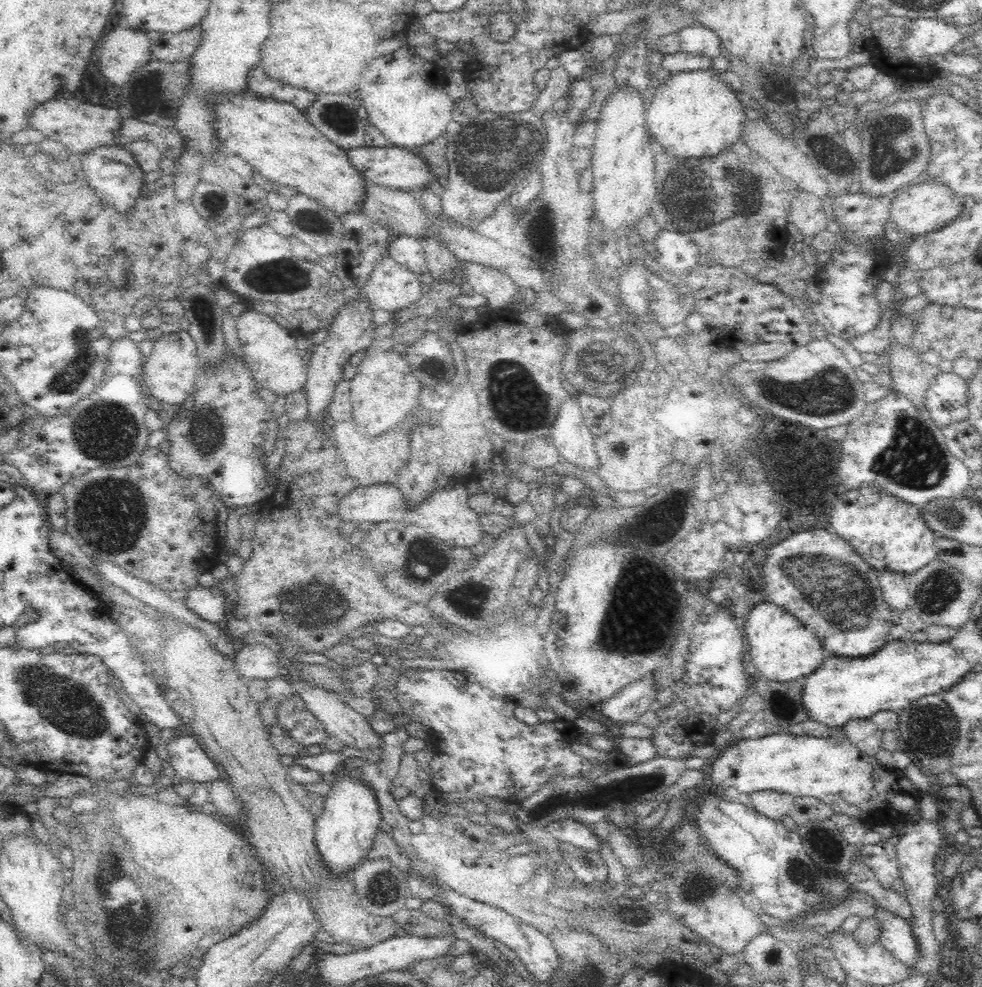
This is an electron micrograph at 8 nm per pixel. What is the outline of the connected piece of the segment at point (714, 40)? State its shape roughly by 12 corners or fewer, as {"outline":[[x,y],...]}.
{"outline":[[692,24],[677,32],[681,51],[722,63],[719,36]]}

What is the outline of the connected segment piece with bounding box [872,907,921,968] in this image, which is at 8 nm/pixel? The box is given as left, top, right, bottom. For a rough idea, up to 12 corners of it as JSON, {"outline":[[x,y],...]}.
{"outline":[[880,907],[879,942],[910,968],[921,955],[910,923]]}

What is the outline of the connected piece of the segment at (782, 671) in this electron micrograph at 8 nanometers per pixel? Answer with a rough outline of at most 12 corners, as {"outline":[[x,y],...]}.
{"outline":[[764,601],[744,630],[758,672],[777,682],[822,664],[820,640]]}

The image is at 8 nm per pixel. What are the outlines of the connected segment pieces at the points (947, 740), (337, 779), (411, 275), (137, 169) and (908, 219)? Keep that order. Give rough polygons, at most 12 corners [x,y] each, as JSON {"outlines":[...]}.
{"outlines":[[[940,694],[898,713],[915,768],[949,771],[958,721]],[[328,777],[315,843],[333,874],[356,871],[382,820],[374,791]],[[389,254],[360,294],[381,318],[425,305],[419,275]],[[118,145],[77,157],[104,205],[130,213],[147,186]],[[929,180],[894,194],[889,221],[911,239],[962,212],[948,187]]]}

